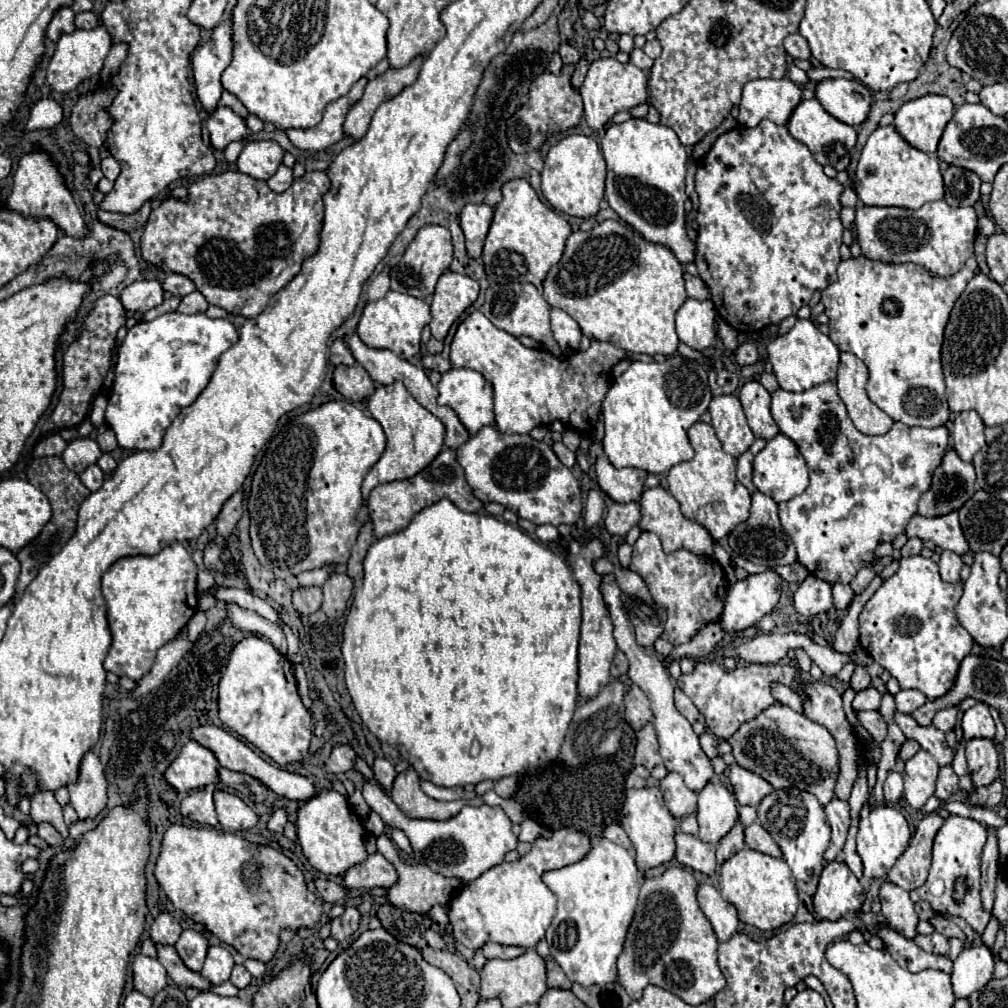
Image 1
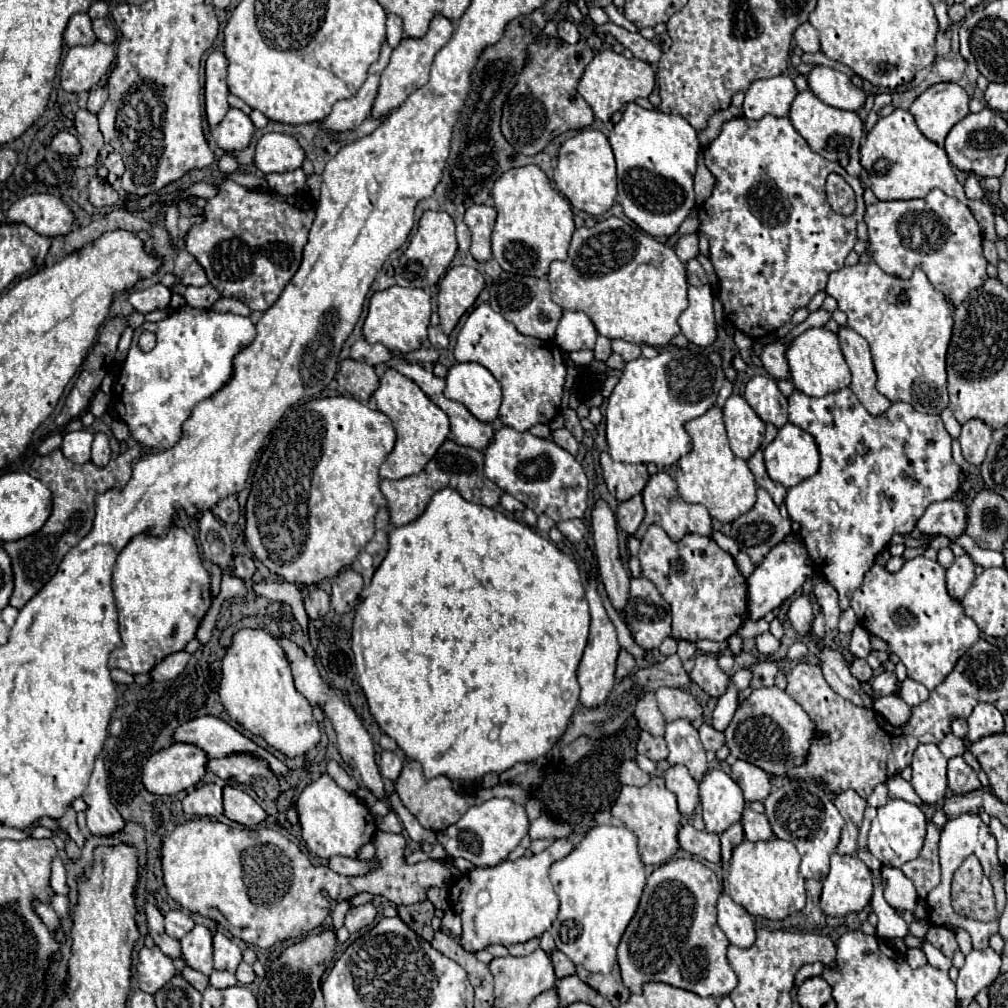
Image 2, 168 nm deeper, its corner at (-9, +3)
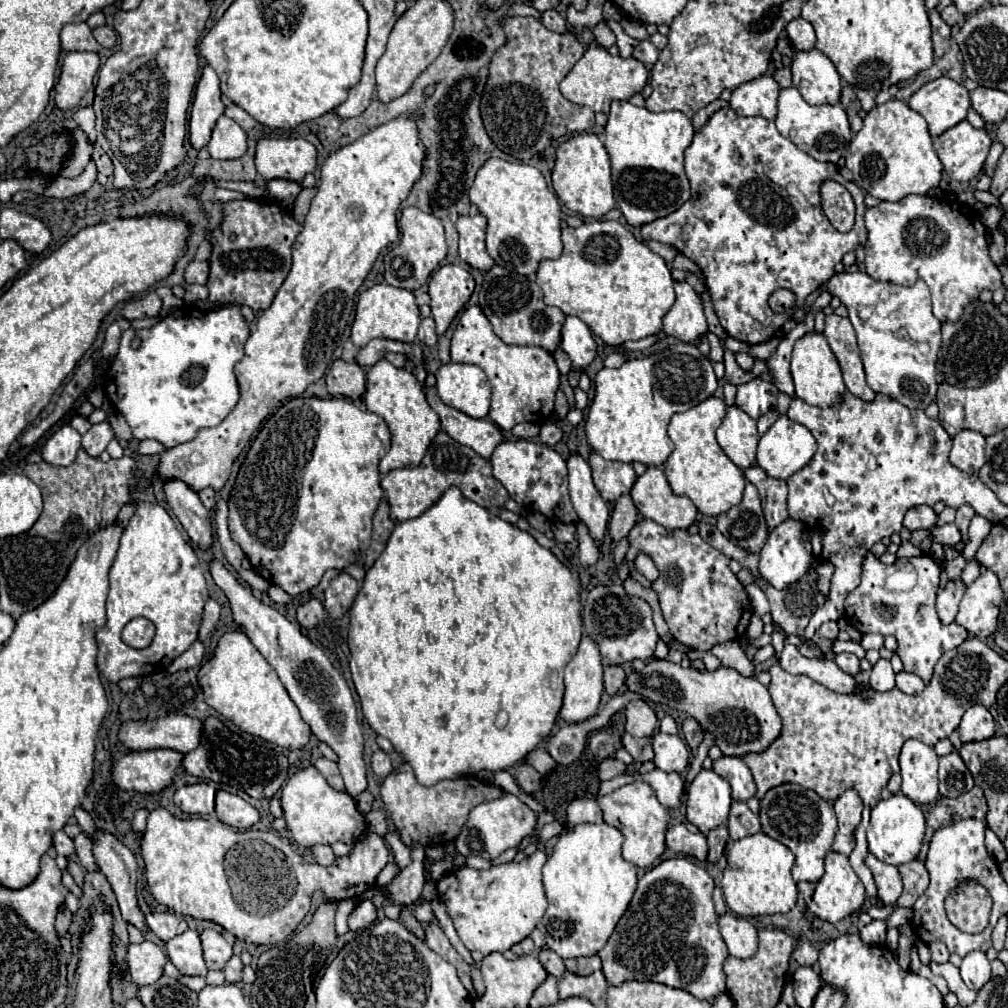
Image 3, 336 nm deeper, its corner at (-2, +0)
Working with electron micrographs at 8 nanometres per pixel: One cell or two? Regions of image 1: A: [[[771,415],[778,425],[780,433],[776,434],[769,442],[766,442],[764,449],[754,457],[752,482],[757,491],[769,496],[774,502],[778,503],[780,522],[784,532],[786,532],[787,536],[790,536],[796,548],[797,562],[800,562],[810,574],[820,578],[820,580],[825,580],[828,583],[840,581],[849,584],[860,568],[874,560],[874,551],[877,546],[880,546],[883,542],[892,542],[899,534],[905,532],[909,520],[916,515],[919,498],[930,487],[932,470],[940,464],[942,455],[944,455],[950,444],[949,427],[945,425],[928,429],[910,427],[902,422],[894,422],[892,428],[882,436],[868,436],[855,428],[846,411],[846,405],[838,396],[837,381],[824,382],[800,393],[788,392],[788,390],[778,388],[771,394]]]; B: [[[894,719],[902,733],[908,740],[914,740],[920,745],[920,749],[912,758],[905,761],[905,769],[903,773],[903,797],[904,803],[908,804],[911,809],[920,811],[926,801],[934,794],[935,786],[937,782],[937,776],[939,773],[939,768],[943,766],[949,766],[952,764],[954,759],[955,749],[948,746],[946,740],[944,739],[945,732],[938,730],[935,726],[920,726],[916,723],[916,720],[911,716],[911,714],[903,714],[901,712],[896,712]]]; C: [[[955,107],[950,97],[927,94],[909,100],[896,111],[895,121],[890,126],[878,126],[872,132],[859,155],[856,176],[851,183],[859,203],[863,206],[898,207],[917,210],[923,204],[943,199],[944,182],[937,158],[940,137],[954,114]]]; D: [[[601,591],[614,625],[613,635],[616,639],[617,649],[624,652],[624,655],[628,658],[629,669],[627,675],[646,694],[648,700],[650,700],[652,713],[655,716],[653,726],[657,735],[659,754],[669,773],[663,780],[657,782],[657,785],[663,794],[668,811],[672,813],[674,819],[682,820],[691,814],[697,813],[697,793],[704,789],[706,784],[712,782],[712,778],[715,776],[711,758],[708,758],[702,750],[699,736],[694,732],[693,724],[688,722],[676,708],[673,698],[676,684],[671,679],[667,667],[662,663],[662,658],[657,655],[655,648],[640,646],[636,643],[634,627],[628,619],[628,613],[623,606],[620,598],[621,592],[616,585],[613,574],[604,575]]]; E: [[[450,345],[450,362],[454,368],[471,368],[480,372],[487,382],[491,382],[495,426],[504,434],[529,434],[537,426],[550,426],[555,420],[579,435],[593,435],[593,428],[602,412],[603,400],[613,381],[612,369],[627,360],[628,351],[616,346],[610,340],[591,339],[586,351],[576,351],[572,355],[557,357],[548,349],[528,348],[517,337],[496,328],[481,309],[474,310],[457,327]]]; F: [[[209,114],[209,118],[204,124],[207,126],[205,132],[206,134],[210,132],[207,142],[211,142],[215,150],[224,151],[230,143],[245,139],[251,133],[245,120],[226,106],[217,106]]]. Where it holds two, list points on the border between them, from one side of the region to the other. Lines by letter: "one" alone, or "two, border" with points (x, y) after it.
A: two, border (780, 433), (786, 435), (798, 449), (808, 470), (808, 482), (799, 494), (778, 504)
B: two, border (921, 750), (925, 749), (940, 767)
C: two, border (893, 125), (908, 143), (923, 151), (935, 154)
D: two, border (669, 773), (675, 771), (693, 791), (697, 792)
E: one
F: one

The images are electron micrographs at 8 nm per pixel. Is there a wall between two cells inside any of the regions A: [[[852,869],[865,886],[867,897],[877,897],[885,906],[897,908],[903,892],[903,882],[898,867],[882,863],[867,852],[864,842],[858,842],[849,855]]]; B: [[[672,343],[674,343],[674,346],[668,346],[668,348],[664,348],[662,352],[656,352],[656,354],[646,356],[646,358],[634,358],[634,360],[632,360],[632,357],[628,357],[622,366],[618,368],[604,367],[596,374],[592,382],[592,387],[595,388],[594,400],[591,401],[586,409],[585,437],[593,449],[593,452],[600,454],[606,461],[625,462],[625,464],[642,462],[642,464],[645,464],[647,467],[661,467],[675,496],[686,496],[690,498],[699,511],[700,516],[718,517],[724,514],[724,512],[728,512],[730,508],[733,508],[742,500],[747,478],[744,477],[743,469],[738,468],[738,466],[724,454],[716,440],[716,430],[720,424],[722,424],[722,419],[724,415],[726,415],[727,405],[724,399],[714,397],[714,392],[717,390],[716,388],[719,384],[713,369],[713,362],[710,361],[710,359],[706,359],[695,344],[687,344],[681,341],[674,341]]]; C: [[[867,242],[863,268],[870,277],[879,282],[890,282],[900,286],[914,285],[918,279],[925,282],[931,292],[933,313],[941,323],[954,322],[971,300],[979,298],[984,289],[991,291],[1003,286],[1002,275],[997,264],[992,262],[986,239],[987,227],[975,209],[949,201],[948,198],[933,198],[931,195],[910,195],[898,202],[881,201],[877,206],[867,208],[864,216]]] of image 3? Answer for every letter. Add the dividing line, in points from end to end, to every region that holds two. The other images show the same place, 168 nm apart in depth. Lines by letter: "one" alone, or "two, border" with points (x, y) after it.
A: two, border (868, 853), (865, 858), (865, 864), (871, 872), (877, 896)
B: two, border (713, 395), (686, 411), (676, 413), (669, 420), (666, 431), (673, 450), (662, 467)
C: one

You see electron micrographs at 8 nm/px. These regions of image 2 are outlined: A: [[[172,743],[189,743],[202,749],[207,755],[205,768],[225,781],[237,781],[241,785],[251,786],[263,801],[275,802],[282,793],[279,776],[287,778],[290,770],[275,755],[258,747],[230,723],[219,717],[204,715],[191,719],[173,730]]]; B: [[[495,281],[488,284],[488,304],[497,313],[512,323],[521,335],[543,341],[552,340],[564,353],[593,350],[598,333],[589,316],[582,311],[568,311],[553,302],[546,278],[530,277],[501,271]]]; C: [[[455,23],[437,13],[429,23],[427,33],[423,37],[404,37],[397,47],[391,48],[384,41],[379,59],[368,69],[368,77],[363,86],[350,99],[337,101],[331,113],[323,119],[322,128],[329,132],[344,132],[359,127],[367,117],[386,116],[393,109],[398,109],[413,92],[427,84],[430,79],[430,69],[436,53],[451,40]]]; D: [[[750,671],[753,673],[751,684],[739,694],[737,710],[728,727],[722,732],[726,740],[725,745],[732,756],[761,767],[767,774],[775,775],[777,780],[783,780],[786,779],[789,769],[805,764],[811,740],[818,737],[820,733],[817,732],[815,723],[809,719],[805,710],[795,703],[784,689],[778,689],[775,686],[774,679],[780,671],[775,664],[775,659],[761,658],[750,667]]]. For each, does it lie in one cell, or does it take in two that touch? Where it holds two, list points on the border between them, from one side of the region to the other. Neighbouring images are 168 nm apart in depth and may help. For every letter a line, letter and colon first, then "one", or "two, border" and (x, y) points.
A: two, border (207, 758), (227, 756), (231, 752), (254, 752), (264, 758), (268, 766), (278, 776)
B: two, border (564, 310), (558, 320), (553, 340)
C: two, border (393, 48), (388, 63), (379, 76), (378, 89), (372, 104), (371, 115)
D: two, border (774, 684), (755, 688), (738, 704)

